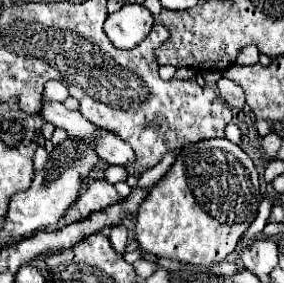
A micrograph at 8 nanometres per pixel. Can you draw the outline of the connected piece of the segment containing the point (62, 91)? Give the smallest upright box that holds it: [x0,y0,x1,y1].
[44,80,68,102]

